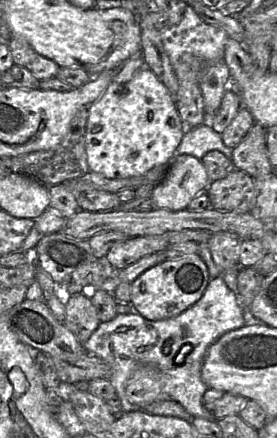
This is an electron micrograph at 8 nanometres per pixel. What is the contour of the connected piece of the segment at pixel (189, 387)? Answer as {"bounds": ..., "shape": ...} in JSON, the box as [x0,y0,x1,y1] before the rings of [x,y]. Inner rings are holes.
{"bounds":[83,274,244,420],"shape":[[[221,274],[221,277],[209,280],[203,296],[183,313],[156,321],[136,312],[117,314],[114,319],[101,322],[83,346],[88,353],[111,365],[113,373],[109,380],[123,403],[123,413],[142,409],[130,404],[126,397],[126,385],[139,366],[150,364],[166,375],[166,400],[182,405],[192,418],[213,420],[212,412],[203,405],[203,396],[209,388],[201,378],[202,363],[211,344],[225,333],[244,325],[239,298],[226,285]]]}

